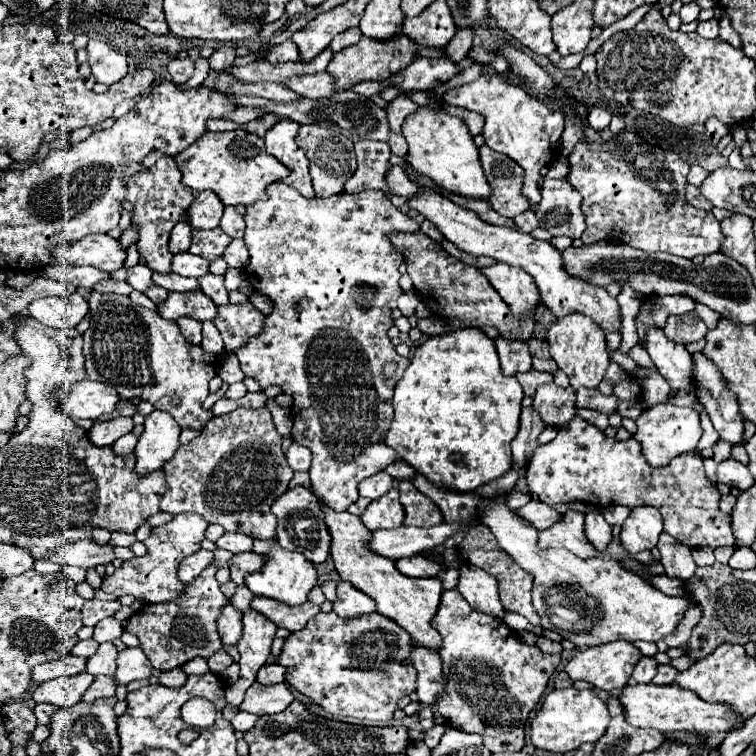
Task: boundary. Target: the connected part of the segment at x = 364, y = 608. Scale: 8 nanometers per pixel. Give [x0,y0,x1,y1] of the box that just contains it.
[334,580,376,618]

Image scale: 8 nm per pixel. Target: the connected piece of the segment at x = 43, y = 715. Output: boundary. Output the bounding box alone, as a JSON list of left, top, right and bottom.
[34,704,58,724]

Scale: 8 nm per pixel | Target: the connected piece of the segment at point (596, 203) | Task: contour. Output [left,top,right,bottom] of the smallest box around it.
[568,126,724,258]

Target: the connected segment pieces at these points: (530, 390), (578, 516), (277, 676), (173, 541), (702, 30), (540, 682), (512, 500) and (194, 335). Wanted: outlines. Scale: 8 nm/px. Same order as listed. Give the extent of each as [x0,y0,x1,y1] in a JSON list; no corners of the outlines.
[[516,370,554,396],[540,510,598,560],[256,662,286,686],[102,514,208,602],[696,18,718,38],[432,588,560,752],[505,489,531,510],[176,318,202,346]]

